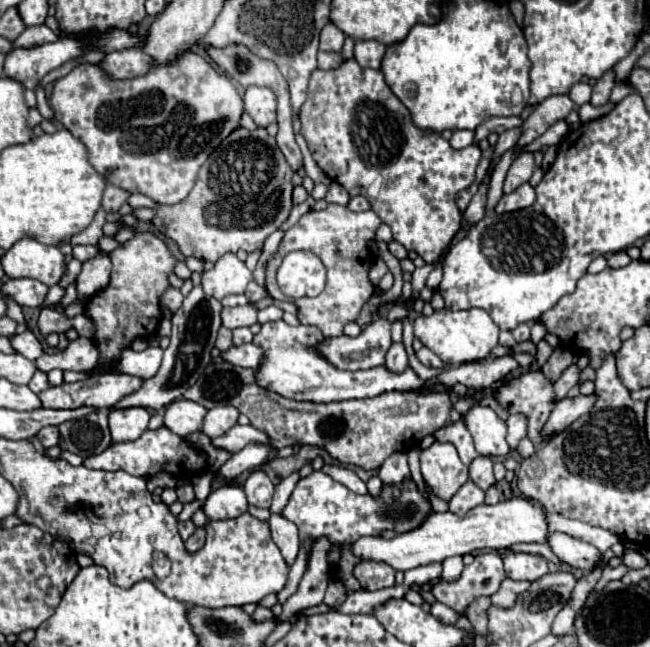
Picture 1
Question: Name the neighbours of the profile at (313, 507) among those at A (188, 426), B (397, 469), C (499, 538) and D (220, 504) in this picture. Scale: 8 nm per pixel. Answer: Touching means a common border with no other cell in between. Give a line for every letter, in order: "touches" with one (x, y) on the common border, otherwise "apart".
A: apart
B: touches (397, 484)
C: touches (356, 540)
D: apart

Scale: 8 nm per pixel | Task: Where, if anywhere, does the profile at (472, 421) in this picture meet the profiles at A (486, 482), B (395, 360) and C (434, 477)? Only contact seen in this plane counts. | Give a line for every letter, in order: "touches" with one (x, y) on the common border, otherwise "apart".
A: touches (486, 456)
B: apart
C: apart

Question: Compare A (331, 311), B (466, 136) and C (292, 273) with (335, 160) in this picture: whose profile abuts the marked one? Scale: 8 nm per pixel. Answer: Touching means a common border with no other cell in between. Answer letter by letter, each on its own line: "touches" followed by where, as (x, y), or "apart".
A: touches (377, 215)
B: touches (458, 148)
C: apart

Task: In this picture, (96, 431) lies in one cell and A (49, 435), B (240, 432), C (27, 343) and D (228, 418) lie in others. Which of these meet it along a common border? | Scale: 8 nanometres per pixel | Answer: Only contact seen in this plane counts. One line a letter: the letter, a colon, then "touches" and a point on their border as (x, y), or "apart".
A: touches (59, 434)
B: apart
C: apart
D: apart

